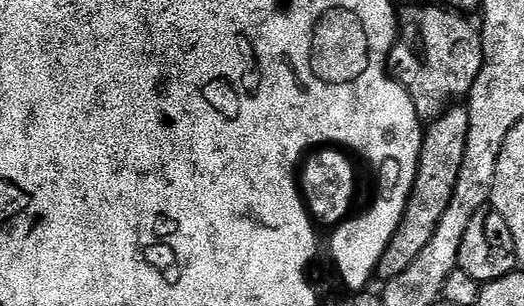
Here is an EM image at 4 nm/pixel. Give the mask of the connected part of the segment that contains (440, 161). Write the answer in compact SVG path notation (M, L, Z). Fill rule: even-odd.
M462 105L447 106L445 113L425 128L414 187L410 190L404 217L388 249L384 249L384 257L380 257L378 262L376 275L379 280L389 281L400 277L404 269L408 269L408 265L420 257L420 249L432 241L432 233L436 233L436 225L440 225L440 217L444 217L444 209L448 209L448 201L452 201L452 193L460 177L460 165L464 165L467 141L468 113Z

